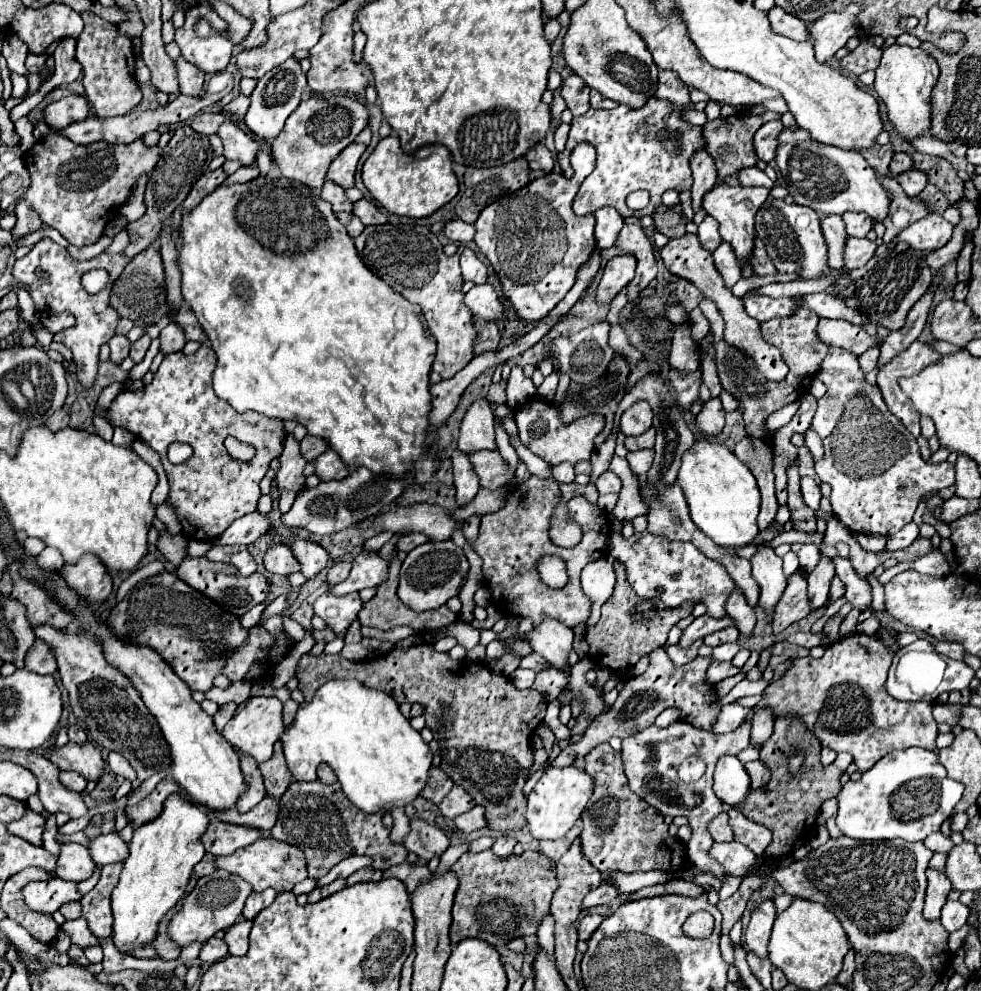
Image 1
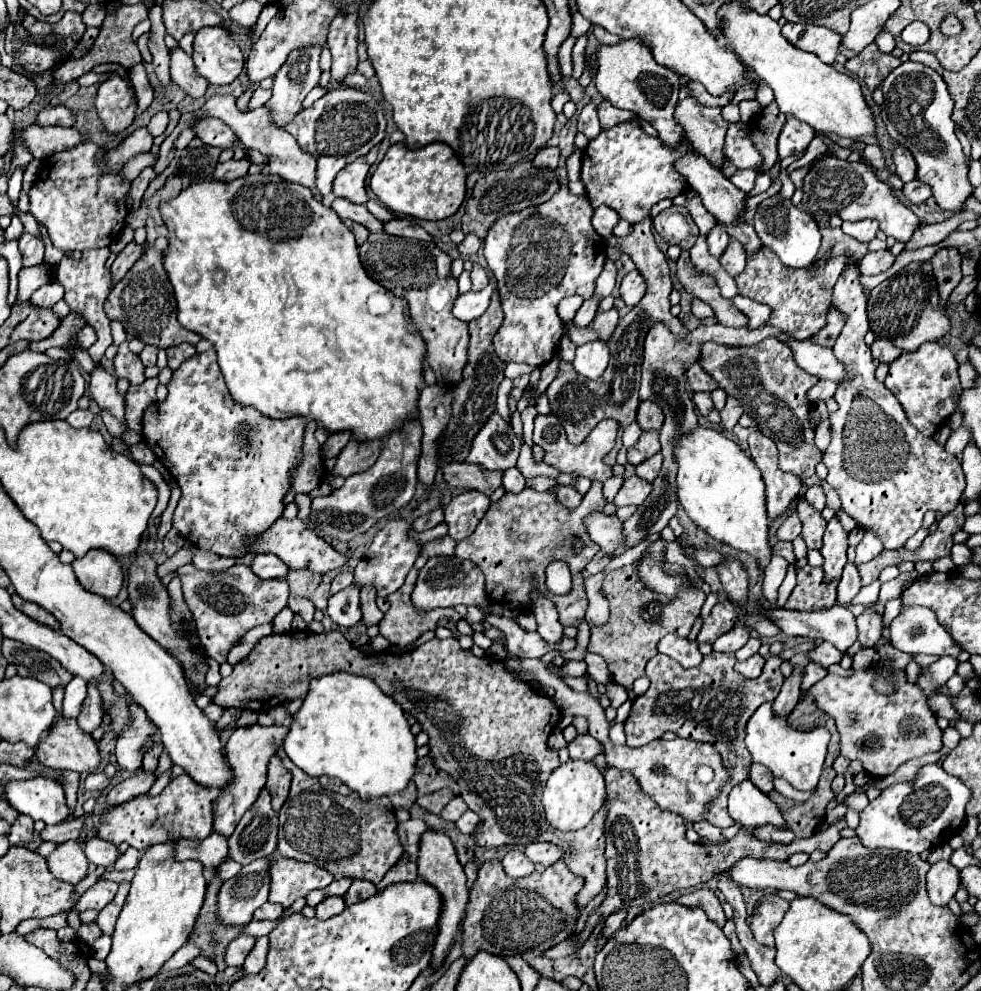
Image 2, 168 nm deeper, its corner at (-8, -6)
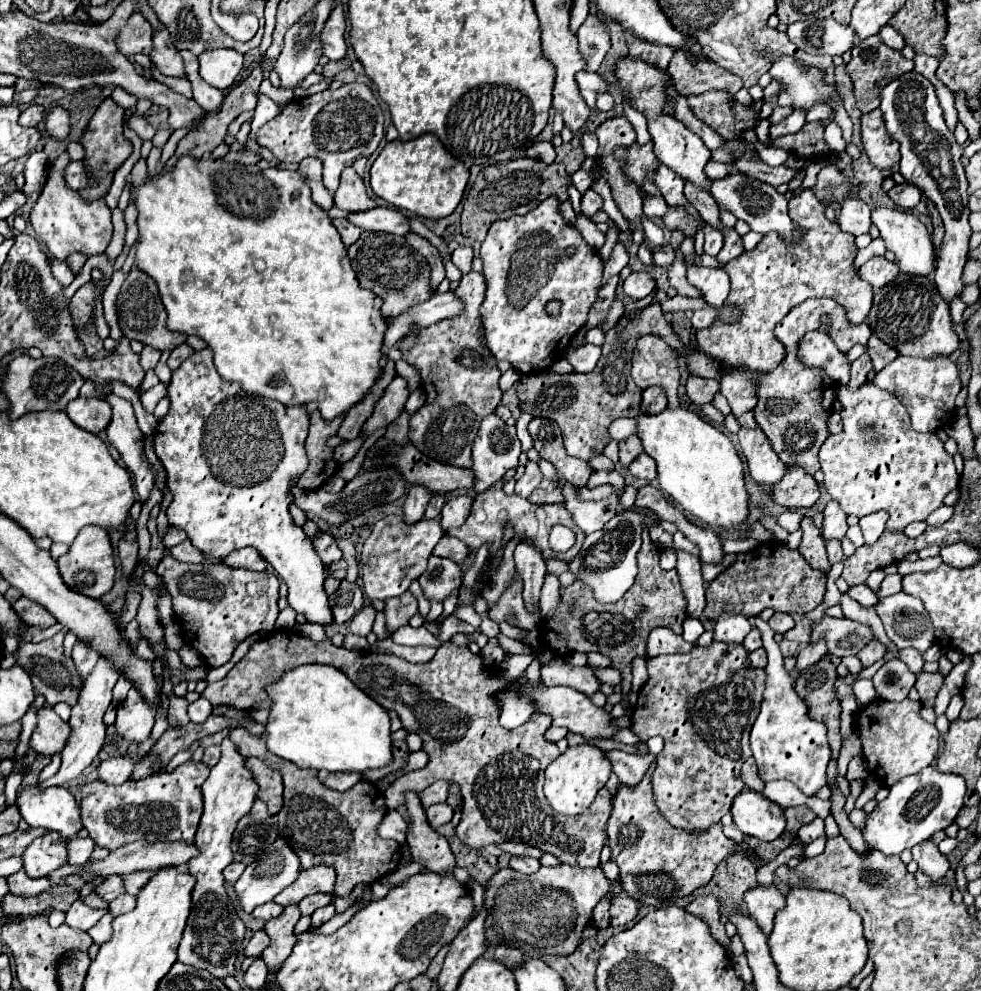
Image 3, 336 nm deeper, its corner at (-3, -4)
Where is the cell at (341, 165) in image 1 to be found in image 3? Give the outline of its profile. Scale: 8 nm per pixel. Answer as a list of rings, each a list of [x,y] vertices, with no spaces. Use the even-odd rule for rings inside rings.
[[[346,168],[342,172],[342,182],[340,188],[336,190],[334,202],[340,210],[344,212],[362,212],[362,210],[370,210],[376,206],[376,202],[366,194],[364,182],[362,178],[354,172],[354,168]]]

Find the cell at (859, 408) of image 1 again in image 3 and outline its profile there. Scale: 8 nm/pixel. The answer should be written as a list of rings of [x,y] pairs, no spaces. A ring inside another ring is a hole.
[[[866,382],[862,388],[854,392],[848,390],[848,386],[840,386],[838,400],[844,404],[842,410],[844,432],[830,436],[820,448],[820,464],[824,472],[826,492],[832,496],[832,500],[840,502],[846,514],[854,514],[862,518],[878,510],[888,510],[890,520],[886,524],[886,530],[902,532],[910,522],[926,520],[930,512],[942,506],[944,496],[950,490],[958,488],[958,478],[960,478],[956,474],[952,456],[944,450],[938,436],[934,432],[920,434],[912,430],[906,406],[890,392],[876,388],[872,382]]]

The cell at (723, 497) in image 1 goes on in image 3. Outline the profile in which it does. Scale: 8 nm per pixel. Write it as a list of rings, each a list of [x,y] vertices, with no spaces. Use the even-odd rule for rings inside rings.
[[[666,408],[660,414],[640,414],[636,418],[636,434],[642,440],[644,452],[656,460],[658,466],[658,482],[662,490],[672,496],[676,504],[680,504],[686,512],[694,514],[702,522],[710,526],[738,526],[748,516],[748,492],[744,486],[744,466],[738,458],[732,442],[712,424],[702,420],[696,412],[684,408]]]

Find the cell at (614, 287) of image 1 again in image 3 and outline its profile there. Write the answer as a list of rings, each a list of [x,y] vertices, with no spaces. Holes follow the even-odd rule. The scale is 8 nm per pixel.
[[[634,270],[624,280],[624,294],[630,296],[632,300],[646,298],[654,288],[656,288],[656,280],[648,270]]]

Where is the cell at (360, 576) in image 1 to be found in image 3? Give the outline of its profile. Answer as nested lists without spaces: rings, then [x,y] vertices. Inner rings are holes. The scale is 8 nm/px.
[[[386,516],[376,522],[370,538],[366,540],[360,562],[362,562],[362,582],[364,592],[370,600],[388,600],[404,594],[414,580],[422,576],[428,566],[428,556],[432,554],[438,540],[444,536],[440,526],[440,516],[434,520],[420,520],[414,526],[404,524],[400,516]]]

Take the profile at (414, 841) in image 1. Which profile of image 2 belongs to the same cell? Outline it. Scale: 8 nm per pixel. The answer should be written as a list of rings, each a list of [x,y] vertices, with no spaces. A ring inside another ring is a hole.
[[[411,818],[403,824],[397,826],[397,832],[399,832],[399,838],[401,838],[401,844],[405,848],[405,852],[409,856],[417,856],[419,854],[419,844],[421,844],[421,836],[431,830],[423,820],[417,820],[417,818]]]

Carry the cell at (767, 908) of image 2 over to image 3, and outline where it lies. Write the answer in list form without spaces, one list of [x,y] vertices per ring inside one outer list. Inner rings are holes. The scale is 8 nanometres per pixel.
[[[758,884],[756,888],[744,892],[744,902],[748,906],[748,914],[756,918],[764,934],[770,934],[774,914],[784,906],[784,894],[774,884]]]

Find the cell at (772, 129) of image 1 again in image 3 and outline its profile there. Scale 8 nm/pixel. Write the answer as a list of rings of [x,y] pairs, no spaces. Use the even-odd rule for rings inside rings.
[[[794,110],[788,118],[784,118],[782,122],[778,124],[772,124],[770,126],[770,138],[778,138],[778,136],[786,136],[786,134],[794,134],[802,128],[802,124],[806,122],[804,120],[806,112],[804,110]]]

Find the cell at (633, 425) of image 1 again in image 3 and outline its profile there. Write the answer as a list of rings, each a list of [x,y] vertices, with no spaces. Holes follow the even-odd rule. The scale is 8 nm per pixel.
[[[650,386],[642,394],[642,412],[644,414],[658,414],[668,406],[666,392],[660,386]]]

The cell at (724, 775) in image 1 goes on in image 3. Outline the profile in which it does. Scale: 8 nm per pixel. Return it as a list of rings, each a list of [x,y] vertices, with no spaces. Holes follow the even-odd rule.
[[[742,790],[732,806],[734,824],[746,834],[764,842],[772,842],[782,836],[786,828],[784,810],[760,796],[758,792]]]

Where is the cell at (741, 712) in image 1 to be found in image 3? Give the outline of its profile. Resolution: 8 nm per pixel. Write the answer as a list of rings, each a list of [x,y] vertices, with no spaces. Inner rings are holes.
[[[756,618],[756,628],[762,634],[764,648],[768,652],[766,666],[766,690],[760,714],[750,732],[752,756],[758,764],[758,774],[764,782],[770,780],[790,780],[806,796],[814,796],[820,788],[826,786],[826,766],[830,760],[830,746],[826,740],[826,724],[816,722],[808,716],[806,702],[796,694],[792,676],[784,670],[784,656],[774,640],[774,630],[768,622]]]

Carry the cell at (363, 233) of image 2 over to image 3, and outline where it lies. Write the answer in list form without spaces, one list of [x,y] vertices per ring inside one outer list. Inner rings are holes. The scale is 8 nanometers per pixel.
[[[334,218],[334,220],[332,220],[332,224],[334,224],[334,228],[338,230],[338,234],[342,236],[342,242],[344,242],[346,246],[354,244],[354,242],[358,240],[360,232],[362,232],[358,226],[354,226],[352,222],[348,222],[346,218]]]

